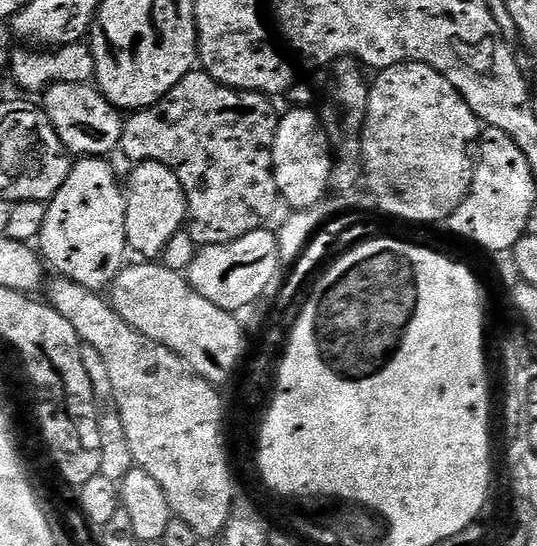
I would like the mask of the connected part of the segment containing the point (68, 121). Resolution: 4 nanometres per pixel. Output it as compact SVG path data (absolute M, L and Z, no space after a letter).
M57 81L43 90L42 108L49 117L54 131L64 144L64 148L77 158L102 157L116 153L120 148L125 118L121 110L115 109L95 84L66 83Z

